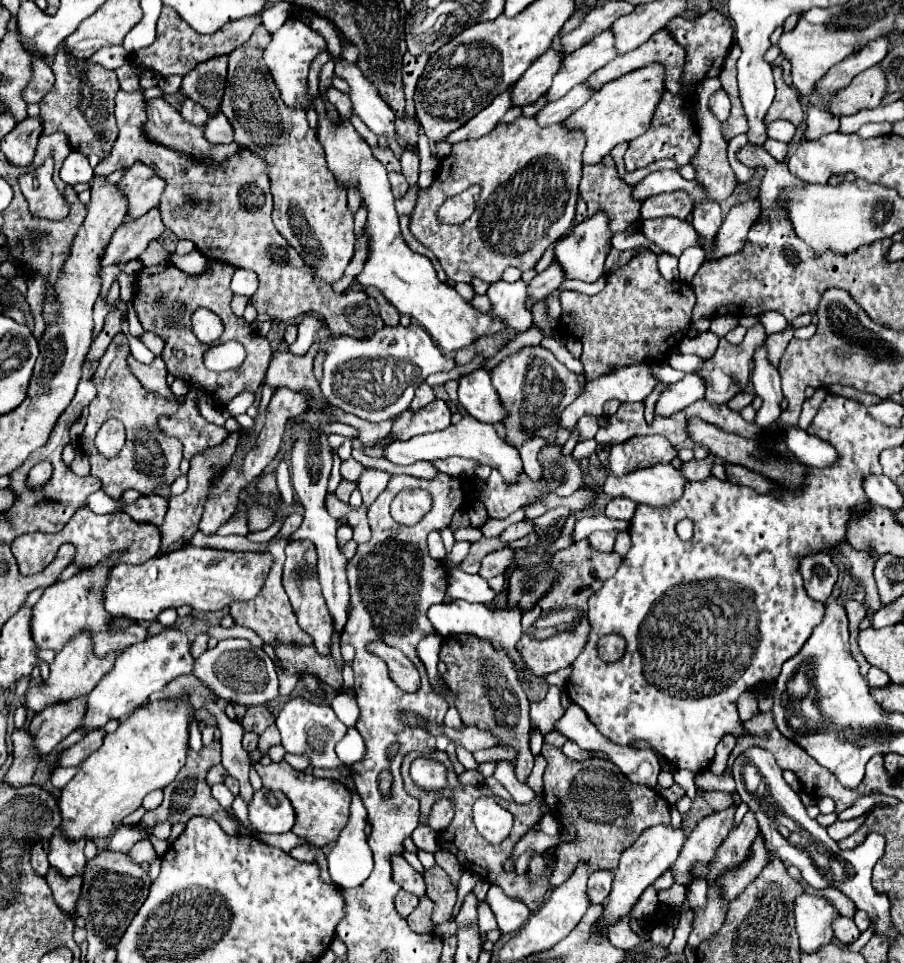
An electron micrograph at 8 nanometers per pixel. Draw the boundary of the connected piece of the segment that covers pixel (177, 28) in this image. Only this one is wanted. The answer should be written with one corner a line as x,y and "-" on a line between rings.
164,6
160,20
158,20
158,36
154,40
152,46
142,48
138,52
134,52
132,60
142,62
144,66
148,66
150,70
160,72
160,76
170,76
170,74
180,74
186,76
196,64
212,58
212,56
220,56
220,54
230,54
232,50
236,50
238,46
242,46
254,32
254,28
260,24
260,16
248,16
242,20
234,20
228,22
226,26
220,28
220,32
214,32
210,36
202,36
196,34
196,30
192,30
188,24
184,24
180,20
180,16
176,14
176,10

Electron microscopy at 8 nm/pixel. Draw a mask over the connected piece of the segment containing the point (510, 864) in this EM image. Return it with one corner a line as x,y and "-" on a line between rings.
536,830
528,832
528,834
514,846
512,854
510,854
508,860
504,862
504,870
510,872
510,870
514,868
516,858
518,858
522,852
526,852
526,850
536,850
536,852
544,852
544,850
548,850
550,846
556,844
556,838
558,838
558,836
546,836
544,832
536,832

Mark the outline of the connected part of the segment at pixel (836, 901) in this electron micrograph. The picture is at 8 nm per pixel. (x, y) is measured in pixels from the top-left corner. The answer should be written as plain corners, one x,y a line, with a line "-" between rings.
802,882
804,884
804,888
806,888
806,892
810,892
810,894
822,894
822,896
826,896
838,910
840,910
840,914
842,916
848,916
848,918
852,918
854,920
854,914
856,914
856,904
852,904
852,900
848,900
840,890
836,890
836,888
828,888
828,890
814,890
812,886
808,886
806,882

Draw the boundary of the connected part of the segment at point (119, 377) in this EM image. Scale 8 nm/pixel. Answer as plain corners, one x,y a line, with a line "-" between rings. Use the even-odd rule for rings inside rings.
120,332
110,342
104,356
100,358
96,372
92,374
92,384
96,384
96,396
88,406
90,414
88,414
86,428
80,436
80,446
92,464
92,476
98,476
102,480
102,490
108,496
120,498
128,488
134,488
144,496
160,494
168,498
168,486
180,476
182,448
180,448
180,440
172,436
164,436
164,432
160,432
158,418
174,416
178,402
166,400
162,396
144,390
144,386
132,374
132,368
126,362
128,356
130,356
128,336
-
108,418
120,418
120,422
126,428
126,448
122,448
122,452
110,460
98,454
98,450
94,448
94,436
102,426
102,422
106,422

